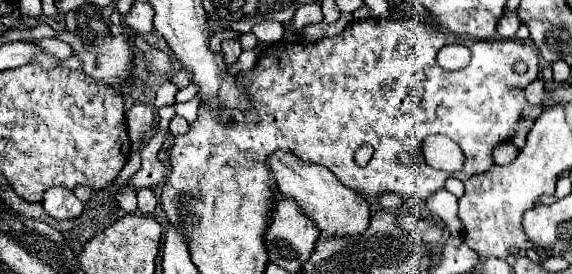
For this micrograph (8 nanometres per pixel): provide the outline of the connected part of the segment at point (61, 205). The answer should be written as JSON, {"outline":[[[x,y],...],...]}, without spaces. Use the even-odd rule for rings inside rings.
{"outline":[[[49,188],[43,196],[43,208],[45,212],[55,218],[55,220],[69,220],[69,218],[79,218],[83,212],[83,202],[69,192],[67,188]]]}

